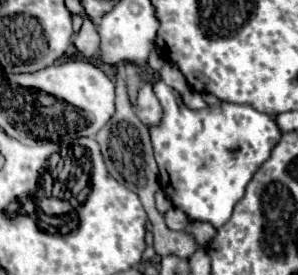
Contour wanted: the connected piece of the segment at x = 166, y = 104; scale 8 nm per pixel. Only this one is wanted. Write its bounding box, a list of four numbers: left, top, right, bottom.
[151,79,281,227]

